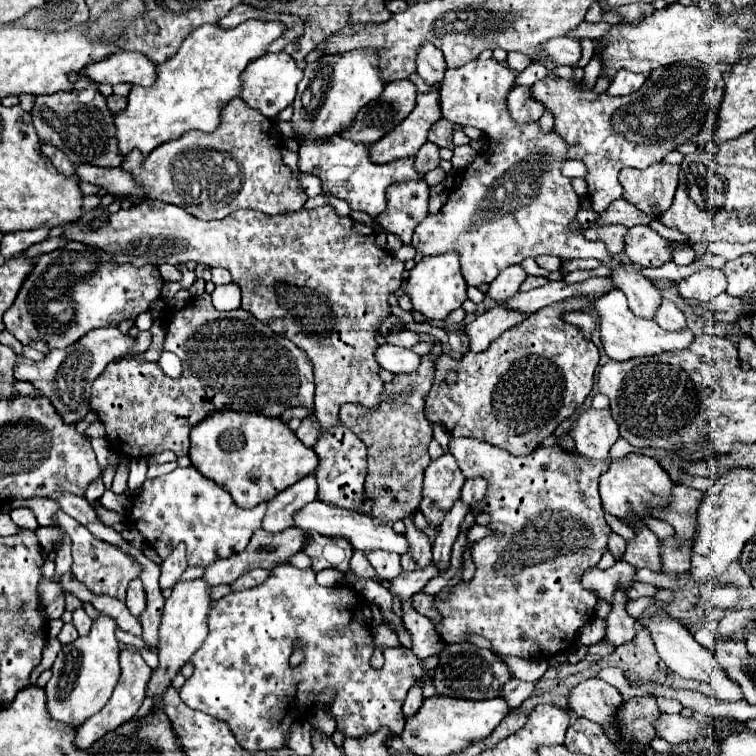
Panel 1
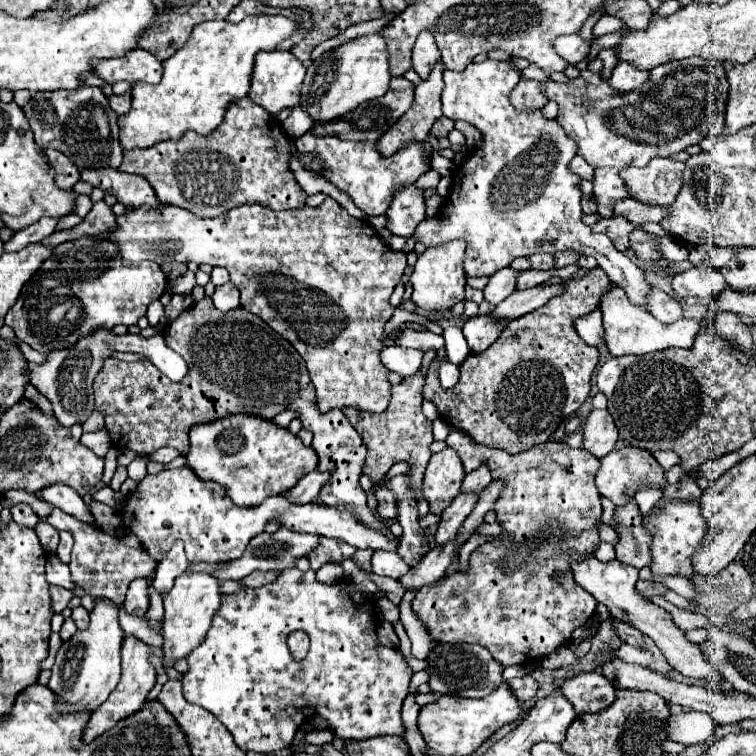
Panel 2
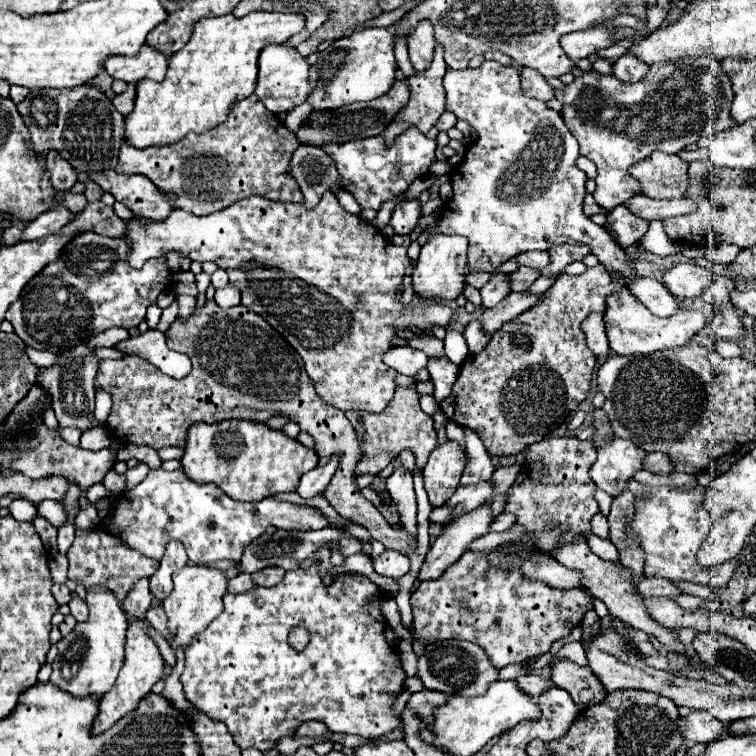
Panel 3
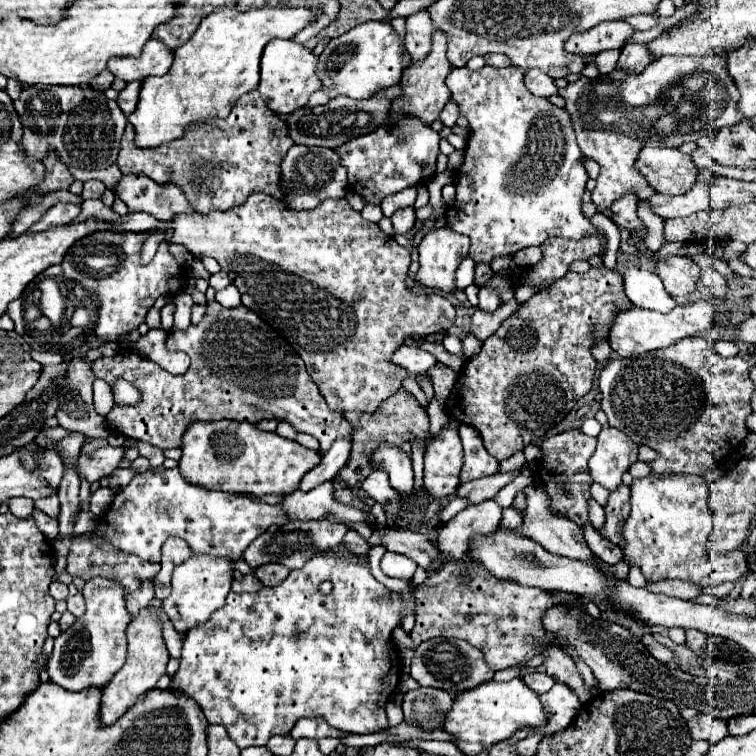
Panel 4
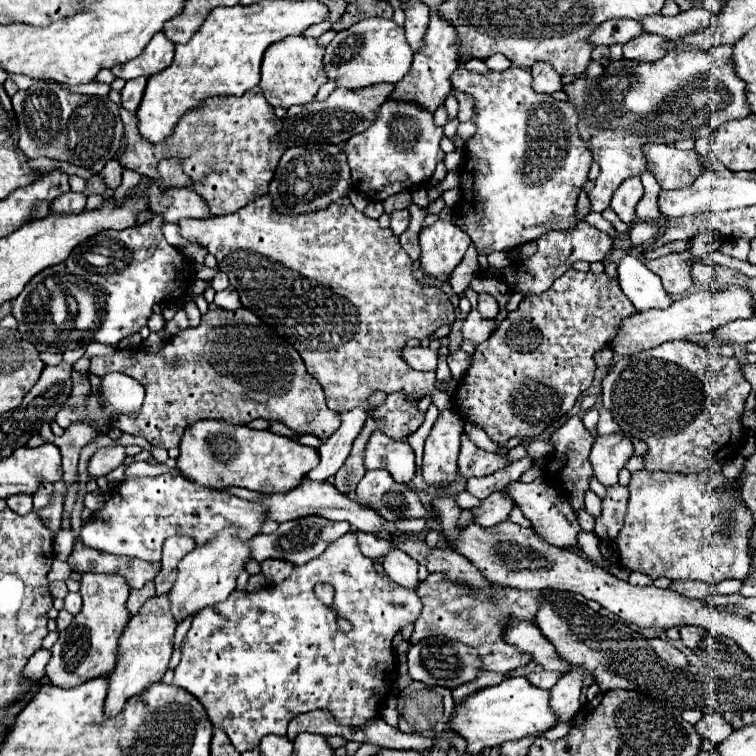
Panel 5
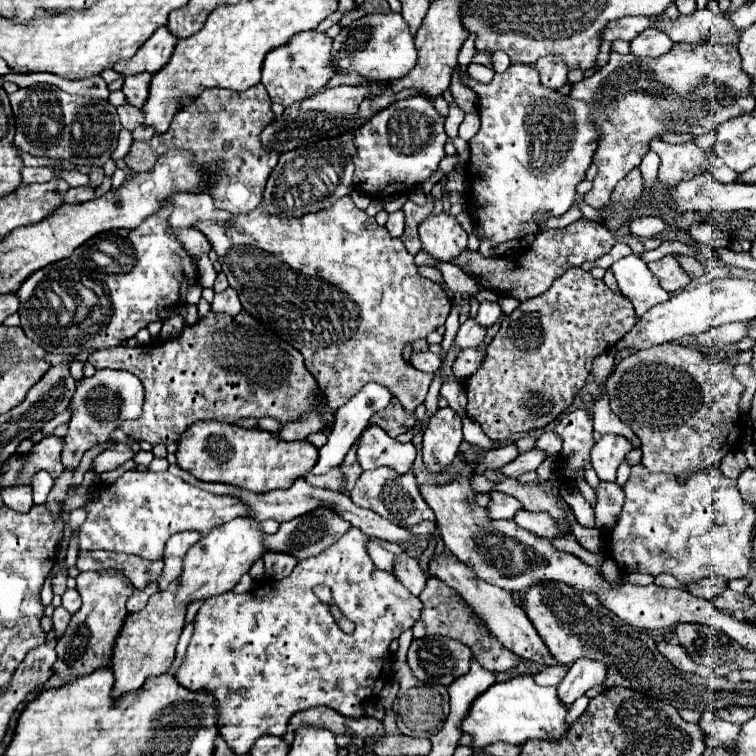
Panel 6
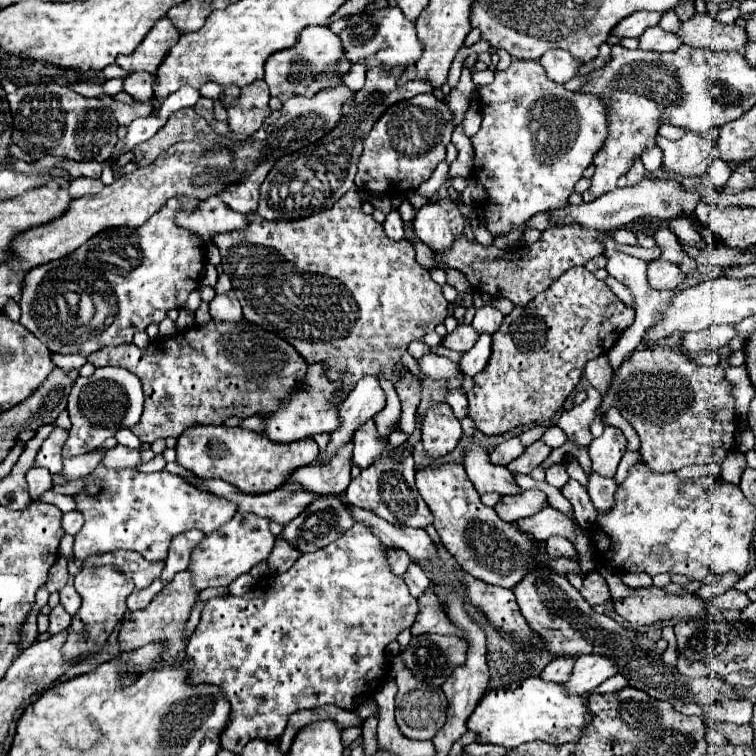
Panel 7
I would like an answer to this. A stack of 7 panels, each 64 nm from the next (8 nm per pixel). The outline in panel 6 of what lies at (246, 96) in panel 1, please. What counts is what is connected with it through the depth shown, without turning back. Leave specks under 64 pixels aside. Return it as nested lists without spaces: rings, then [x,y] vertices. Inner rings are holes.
[[[306,30],[292,36],[292,40],[284,48],[276,48],[266,56],[262,68],[262,84],[266,86],[272,102],[288,106],[296,100],[314,96],[316,88],[324,88],[334,74],[332,38],[326,32]]]

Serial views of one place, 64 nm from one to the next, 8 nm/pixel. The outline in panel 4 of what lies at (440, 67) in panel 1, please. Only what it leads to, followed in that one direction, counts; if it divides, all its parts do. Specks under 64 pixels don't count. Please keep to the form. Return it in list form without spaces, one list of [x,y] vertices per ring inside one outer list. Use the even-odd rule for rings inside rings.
[[[428,10],[414,12],[406,18],[406,36],[404,36],[404,46],[410,54],[412,60],[420,60],[428,54],[430,48],[430,34],[432,34],[432,20]]]

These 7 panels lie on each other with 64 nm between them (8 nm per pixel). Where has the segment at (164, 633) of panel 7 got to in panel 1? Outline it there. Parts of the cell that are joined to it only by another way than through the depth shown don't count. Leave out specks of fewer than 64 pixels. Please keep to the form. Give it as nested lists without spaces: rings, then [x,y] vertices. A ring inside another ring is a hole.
[[[126,646],[122,652],[120,652],[120,668],[122,668],[122,674],[120,674],[120,680],[114,688],[114,694],[112,698],[108,700],[108,704],[98,712],[94,714],[92,718],[88,718],[80,728],[78,728],[78,734],[76,734],[76,744],[78,748],[86,750],[90,748],[100,736],[104,736],[108,730],[114,730],[118,728],[120,724],[128,722],[130,718],[134,718],[134,714],[138,712],[138,708],[142,706],[144,698],[146,698],[146,690],[148,690],[148,682],[150,682],[150,676],[152,676],[152,668],[144,662],[142,654],[138,652],[138,648],[134,646]]]

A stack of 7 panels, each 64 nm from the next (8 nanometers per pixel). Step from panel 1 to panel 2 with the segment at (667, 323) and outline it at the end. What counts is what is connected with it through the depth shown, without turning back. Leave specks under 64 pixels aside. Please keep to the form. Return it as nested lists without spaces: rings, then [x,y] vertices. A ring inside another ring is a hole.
[[[650,286],[648,312],[652,316],[656,316],[660,322],[674,322],[682,316],[680,302],[676,298],[672,298],[670,294],[666,294],[664,290],[660,290],[658,286]]]

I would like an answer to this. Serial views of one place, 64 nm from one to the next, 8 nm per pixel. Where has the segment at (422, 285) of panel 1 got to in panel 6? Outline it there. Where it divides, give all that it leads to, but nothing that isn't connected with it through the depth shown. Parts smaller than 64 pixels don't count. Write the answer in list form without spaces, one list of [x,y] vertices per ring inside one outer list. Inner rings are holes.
[[[448,212],[428,214],[426,220],[418,226],[418,234],[422,248],[442,262],[458,256],[466,248],[468,240],[468,234],[460,226],[460,222]]]

